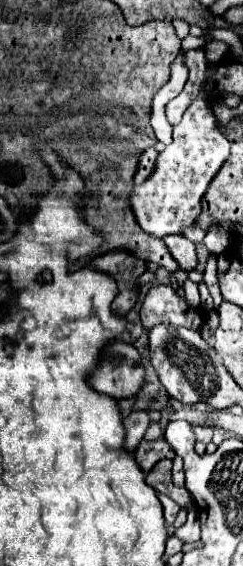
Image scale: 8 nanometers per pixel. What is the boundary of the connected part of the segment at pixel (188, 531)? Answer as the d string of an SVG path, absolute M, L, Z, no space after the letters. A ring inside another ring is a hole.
M188 511L188 521L186 521L182 527L178 527L178 529L174 531L174 535L176 535L182 543L196 543L196 541L200 540L201 529L200 525L198 525L198 515L196 515L196 511Z

